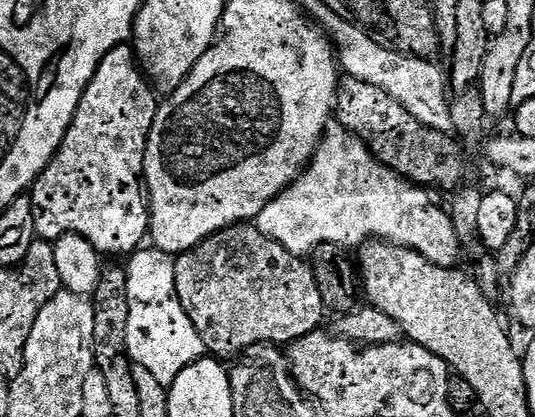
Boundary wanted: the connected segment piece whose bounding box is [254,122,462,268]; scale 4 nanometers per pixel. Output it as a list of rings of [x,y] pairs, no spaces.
[[[332,122],[324,129],[324,137],[312,155],[312,163],[290,187],[279,192],[256,215],[254,226],[262,234],[266,234],[266,238],[278,242],[286,250],[290,250],[290,254],[301,258],[307,257],[320,243],[336,243],[352,250],[375,238],[420,252],[430,262],[443,268],[457,267],[461,259],[462,242],[456,237],[452,217],[427,195],[431,196],[423,187],[413,184],[411,180],[403,180],[397,172],[376,161],[367,144],[354,133]]]

